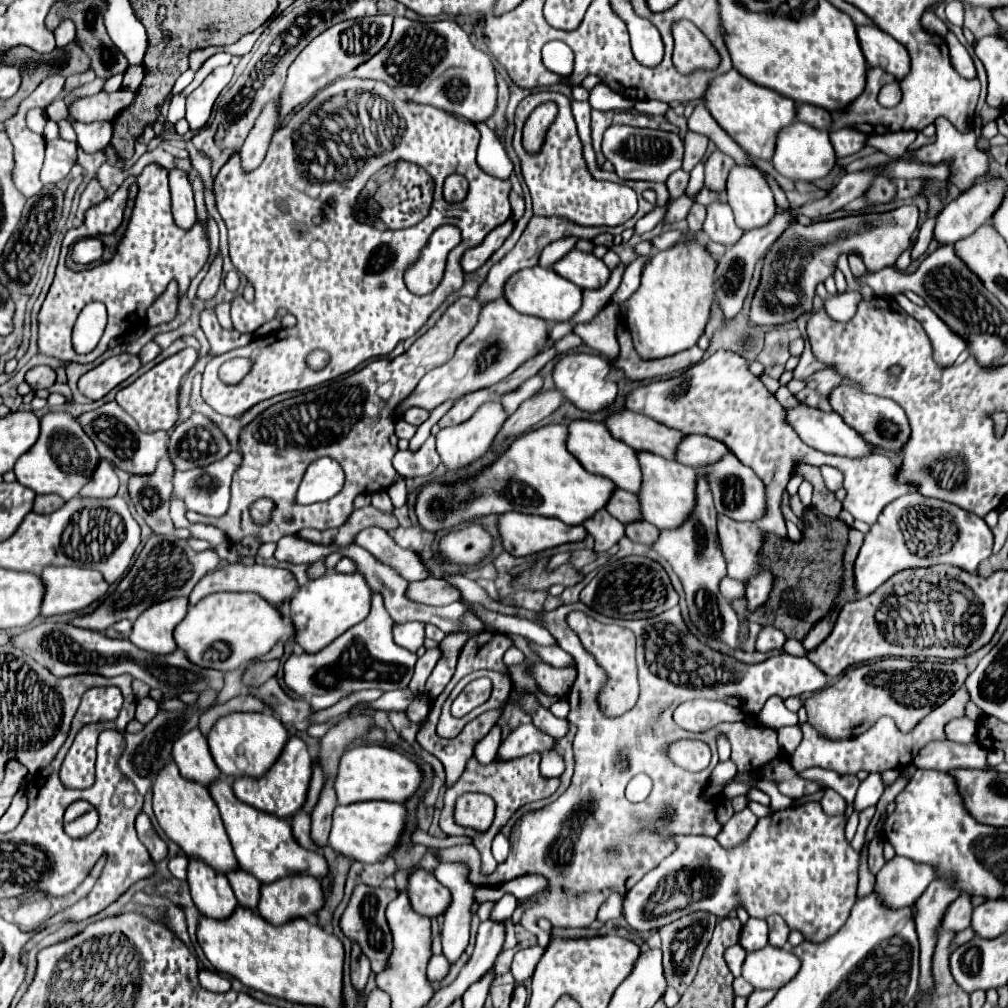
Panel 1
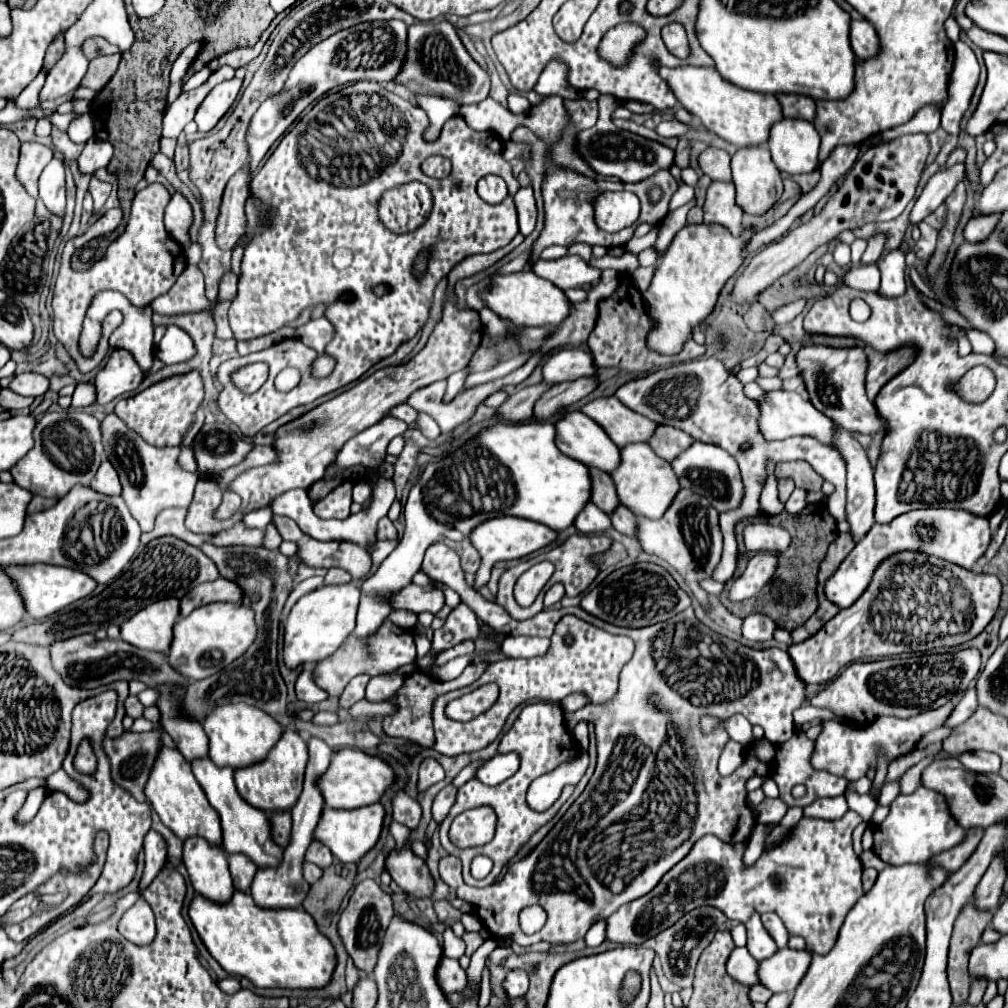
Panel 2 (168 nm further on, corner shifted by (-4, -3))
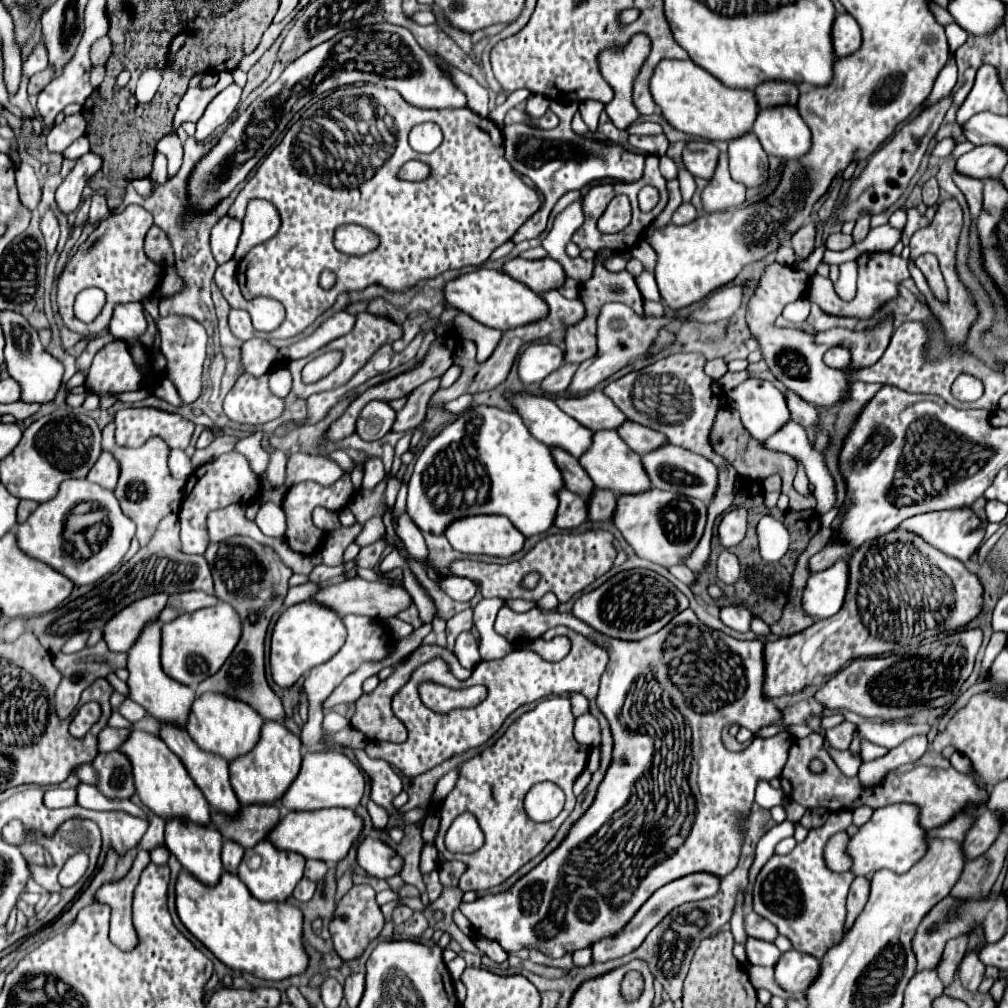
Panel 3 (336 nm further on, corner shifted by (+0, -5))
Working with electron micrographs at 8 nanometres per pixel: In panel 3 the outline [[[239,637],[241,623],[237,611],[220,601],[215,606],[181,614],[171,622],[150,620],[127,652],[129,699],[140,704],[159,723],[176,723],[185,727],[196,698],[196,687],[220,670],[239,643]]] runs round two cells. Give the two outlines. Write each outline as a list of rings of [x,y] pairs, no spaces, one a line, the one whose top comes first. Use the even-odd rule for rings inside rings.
[[[220,602],[181,614],[171,622],[162,623],[161,666],[168,678],[196,689],[200,682],[213,676],[233,653],[241,637],[241,623],[232,606]]]
[[[152,619],[145,624],[133,647],[127,652],[126,668],[129,670],[129,678],[127,678],[126,684],[129,689],[128,697],[131,701],[140,704],[146,713],[153,716],[159,723],[176,723],[185,727],[191,704],[196,698],[196,691],[173,680],[173,678],[167,677],[161,666],[161,642],[162,622],[159,619]]]

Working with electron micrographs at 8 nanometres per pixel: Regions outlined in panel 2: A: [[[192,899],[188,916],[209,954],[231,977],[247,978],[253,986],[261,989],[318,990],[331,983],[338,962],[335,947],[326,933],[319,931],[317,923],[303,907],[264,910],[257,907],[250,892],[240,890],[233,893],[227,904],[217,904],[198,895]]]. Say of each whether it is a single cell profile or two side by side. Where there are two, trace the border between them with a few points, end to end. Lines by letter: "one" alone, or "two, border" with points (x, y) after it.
A: one

